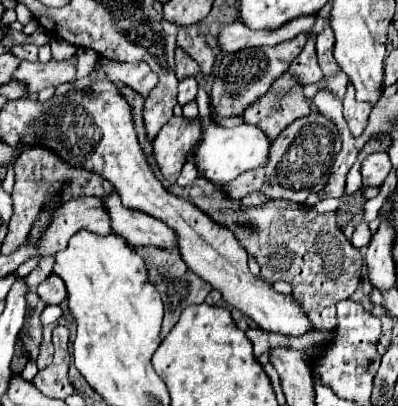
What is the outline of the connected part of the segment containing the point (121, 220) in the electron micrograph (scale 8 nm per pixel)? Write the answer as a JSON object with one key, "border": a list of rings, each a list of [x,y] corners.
{"border":[[[118,193],[104,197],[106,209],[112,217],[112,231],[120,233],[130,245],[152,245],[158,249],[178,249],[178,237],[176,233],[162,221],[142,213],[134,211],[122,205],[118,199]]]}

